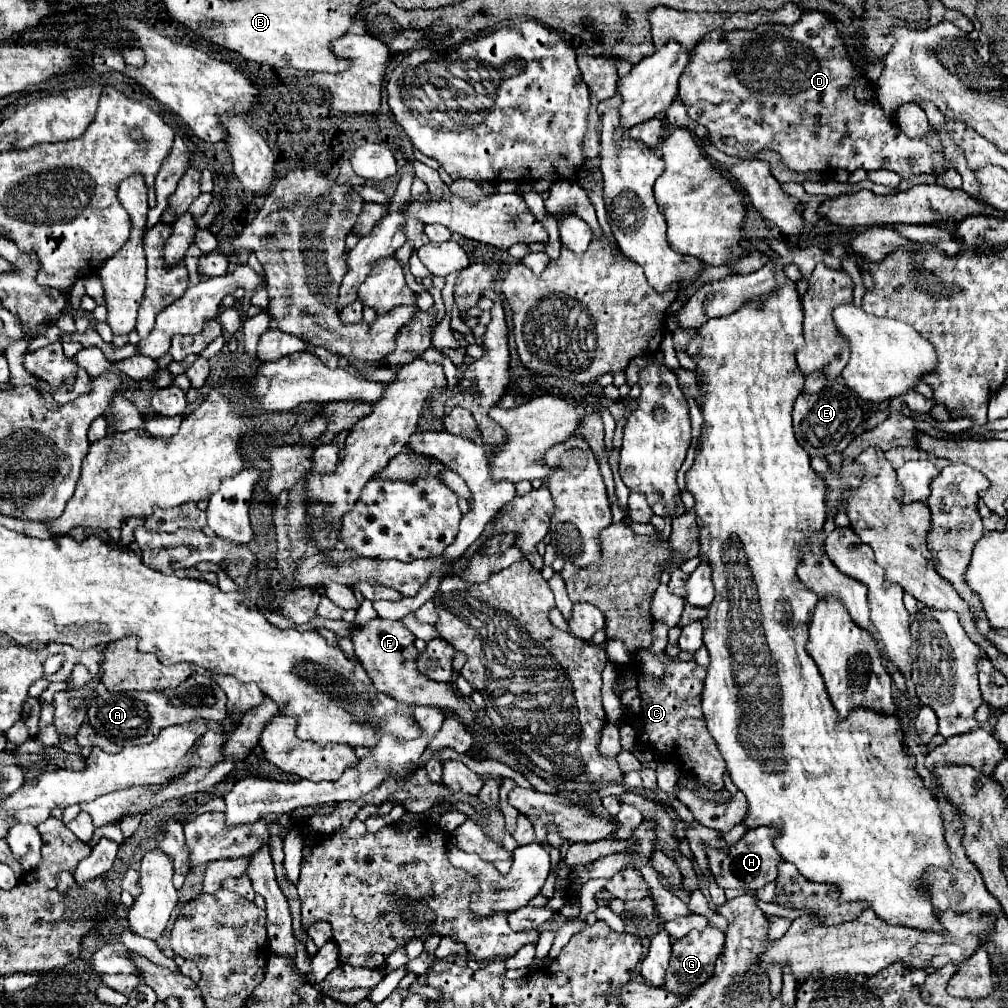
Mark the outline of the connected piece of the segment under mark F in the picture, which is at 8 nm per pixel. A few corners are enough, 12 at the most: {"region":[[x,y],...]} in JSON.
{"region":[[373,619],[351,637],[375,689],[409,705],[469,705],[449,683],[419,675],[415,635]]}

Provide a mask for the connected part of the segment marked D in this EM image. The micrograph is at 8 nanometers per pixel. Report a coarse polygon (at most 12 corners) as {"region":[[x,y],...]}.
{"region":[[825,13],[715,29],[679,99],[739,159],[951,169],[853,97]]}

